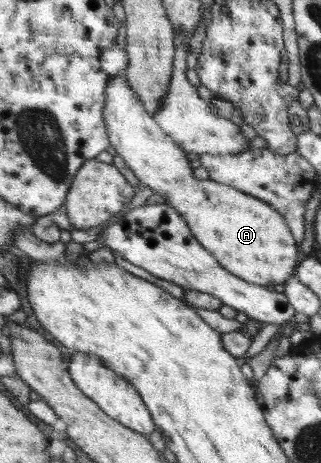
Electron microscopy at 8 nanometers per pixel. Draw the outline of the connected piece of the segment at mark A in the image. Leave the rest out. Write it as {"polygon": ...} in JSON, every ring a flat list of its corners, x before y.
{"polygon":[[115,75,109,79,108,89,105,90,104,122,107,124,108,138,112,140,116,152,139,179,141,186,149,187,153,194,165,196,166,203,171,203,173,208,180,212,187,220,192,234,207,248,216,259,233,275,248,280,249,283,267,286,269,284,283,284,293,275,297,267,297,243,293,239,291,228,287,220,271,204,255,196,243,193,236,188,217,183,212,179,198,179,193,176,194,163,187,158,187,152,181,148,172,136,169,136,160,124,144,107,140,96,129,86,123,75]]}

